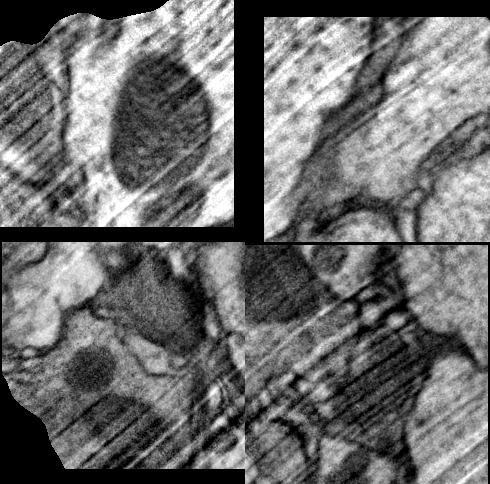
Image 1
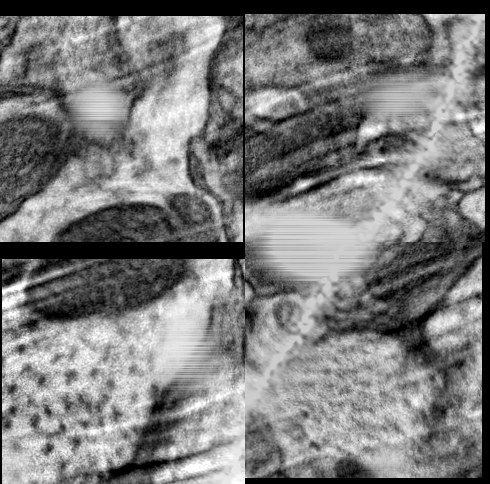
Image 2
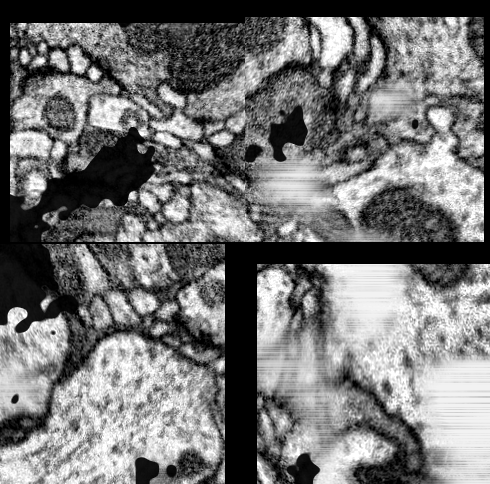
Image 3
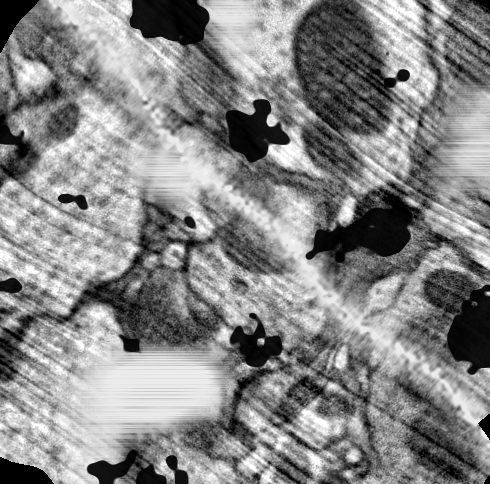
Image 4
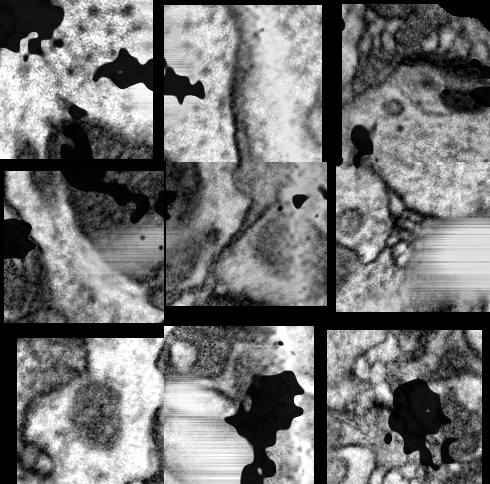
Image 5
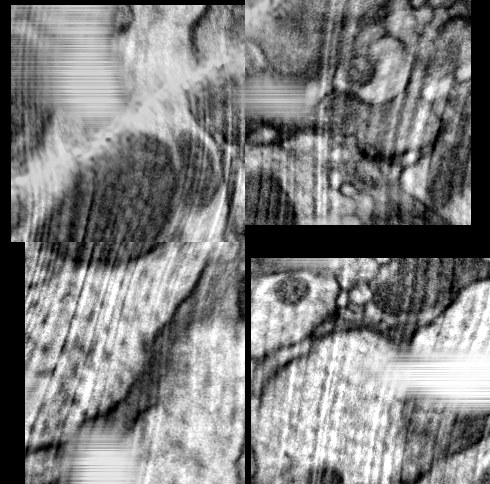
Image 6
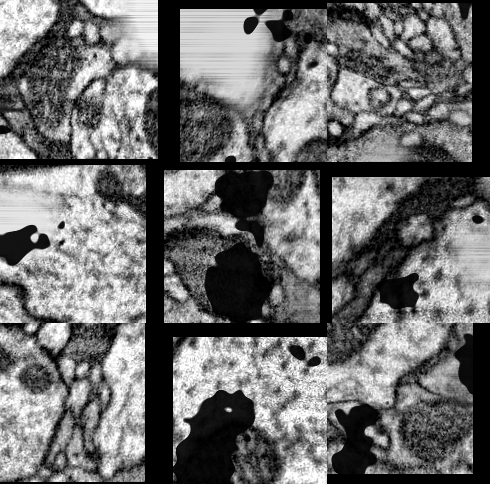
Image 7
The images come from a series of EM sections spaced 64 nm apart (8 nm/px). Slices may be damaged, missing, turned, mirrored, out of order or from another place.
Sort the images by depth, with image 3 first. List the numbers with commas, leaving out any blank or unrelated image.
3, 7, 4, 1, 6, 2, 5

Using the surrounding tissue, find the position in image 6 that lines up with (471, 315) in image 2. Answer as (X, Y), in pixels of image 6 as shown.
(455, 338)

